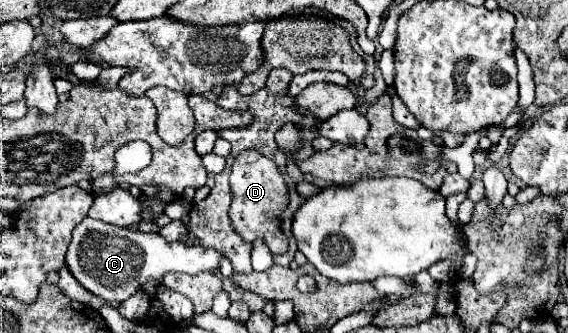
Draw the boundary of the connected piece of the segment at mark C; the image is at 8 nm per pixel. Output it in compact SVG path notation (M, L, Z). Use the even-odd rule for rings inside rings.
M85 217L73 231L73 239L71 239L69 249L65 253L65 267L79 281L81 287L91 291L99 299L115 305L115 303L123 303L125 299L129 299L129 297L137 295L139 291L143 291L143 285L151 279L155 281L155 285L161 285L165 273L195 275L199 271L213 271L213 269L219 269L221 259L223 257L215 249L185 245L181 241L167 243L159 233L141 233L137 229L131 229L131 227L115 227L115 225L101 223L101 221L95 221L91 217Z

